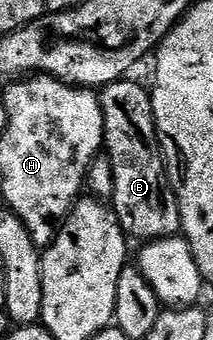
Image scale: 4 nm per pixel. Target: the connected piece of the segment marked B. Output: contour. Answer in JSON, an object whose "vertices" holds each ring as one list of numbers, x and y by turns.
{"vertices":[[133,79,113,81,100,90,101,110,105,116,105,143,107,156,115,171,115,191,111,208,126,238,148,243,176,237,181,233,181,216,177,196,169,186,165,172,165,158,157,141,153,118,151,93]]}

